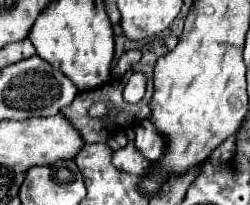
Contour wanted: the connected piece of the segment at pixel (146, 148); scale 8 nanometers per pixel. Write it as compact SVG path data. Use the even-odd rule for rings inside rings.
M149 119L139 121L135 127L135 133L137 133L135 147L139 149L139 153L149 161L157 161L165 151L165 143L163 143L163 137L153 127L153 123Z

